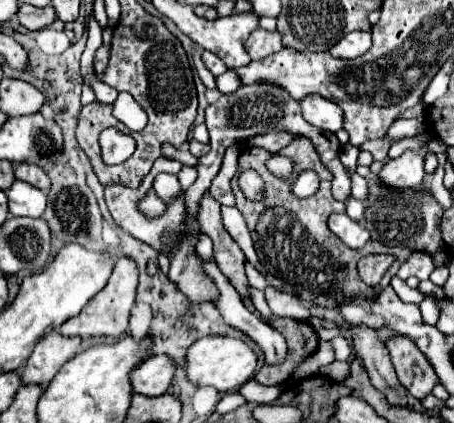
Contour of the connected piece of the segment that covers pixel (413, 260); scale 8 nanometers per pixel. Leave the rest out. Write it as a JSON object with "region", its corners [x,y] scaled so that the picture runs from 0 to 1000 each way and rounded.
{"region":[[[910,593],[892,622],[879,631],[874,655],[892,664],[896,655],[914,650],[923,664],[936,664],[936,660],[945,660],[945,650],[954,645],[954,636],[958,636],[958,617],[954,617],[949,603]]]}

